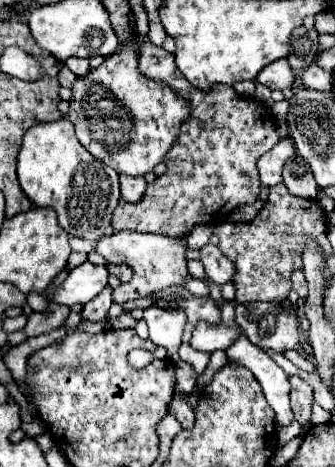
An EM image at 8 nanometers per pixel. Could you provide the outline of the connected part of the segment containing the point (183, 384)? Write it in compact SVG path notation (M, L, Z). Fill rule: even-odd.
M178 361L176 363L176 393L180 393L182 397L188 397L190 393L194 393L194 387L196 387L194 369L188 363Z

